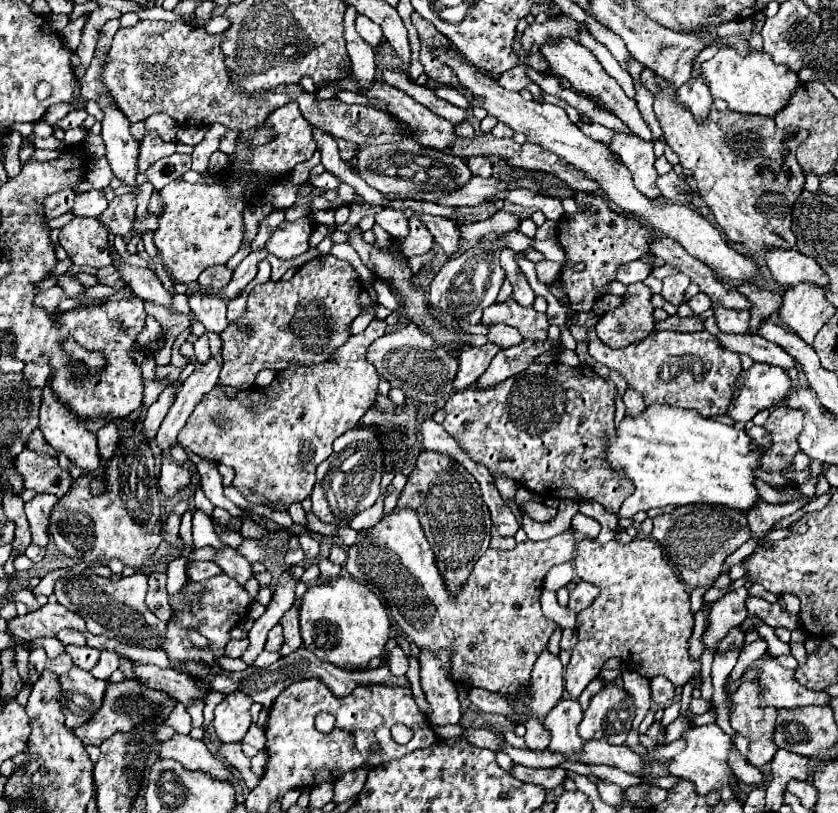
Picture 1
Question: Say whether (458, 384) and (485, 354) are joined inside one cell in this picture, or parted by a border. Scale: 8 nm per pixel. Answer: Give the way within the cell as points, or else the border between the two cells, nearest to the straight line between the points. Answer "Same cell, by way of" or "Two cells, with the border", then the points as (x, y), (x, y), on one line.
Same cell, by way of (475, 371)

